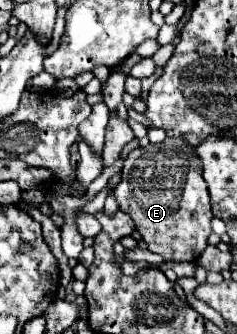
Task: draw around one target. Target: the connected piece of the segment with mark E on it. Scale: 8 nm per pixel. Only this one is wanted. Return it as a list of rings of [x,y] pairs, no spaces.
[[[168,137],[164,143],[146,145],[134,149],[122,167],[122,181],[112,191],[122,213],[130,215],[140,235],[144,235],[146,245],[152,253],[164,257],[164,261],[194,261],[206,249],[206,239],[212,233],[212,209],[206,181],[202,179],[202,163],[194,147],[190,147],[182,137]]]

